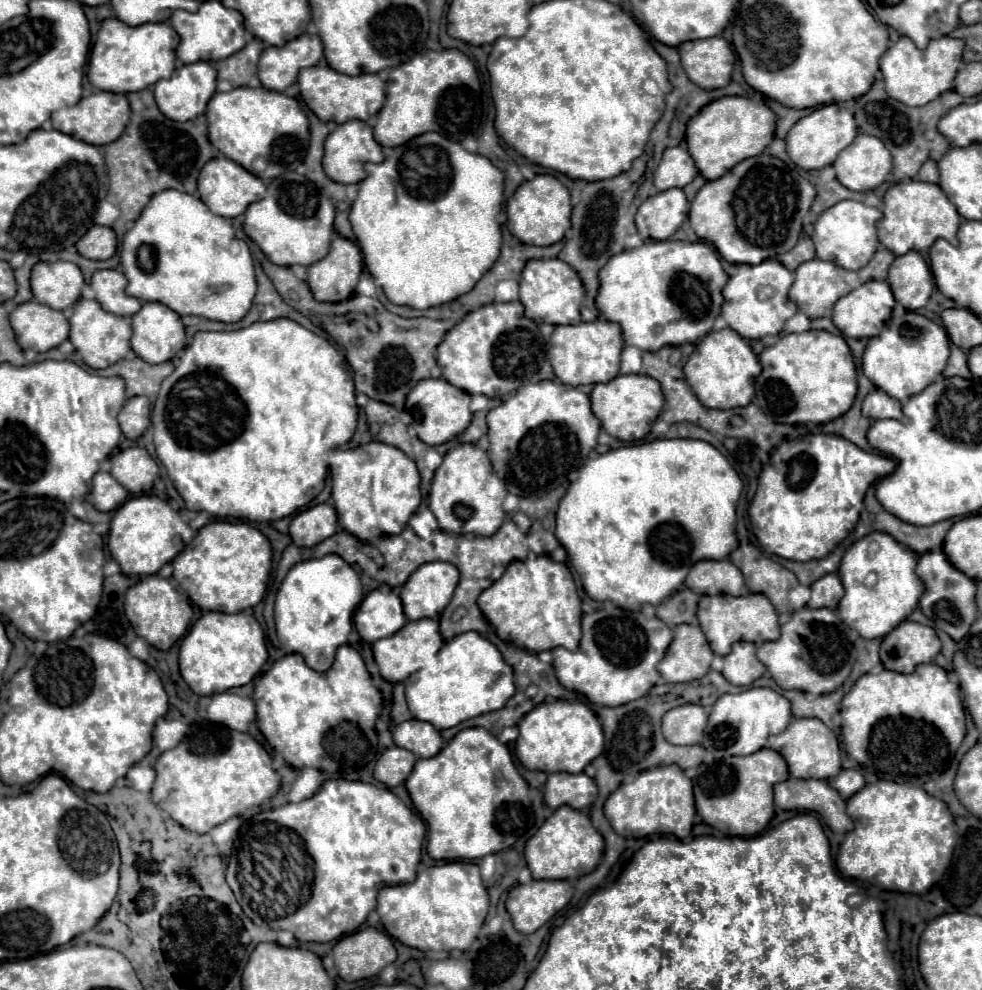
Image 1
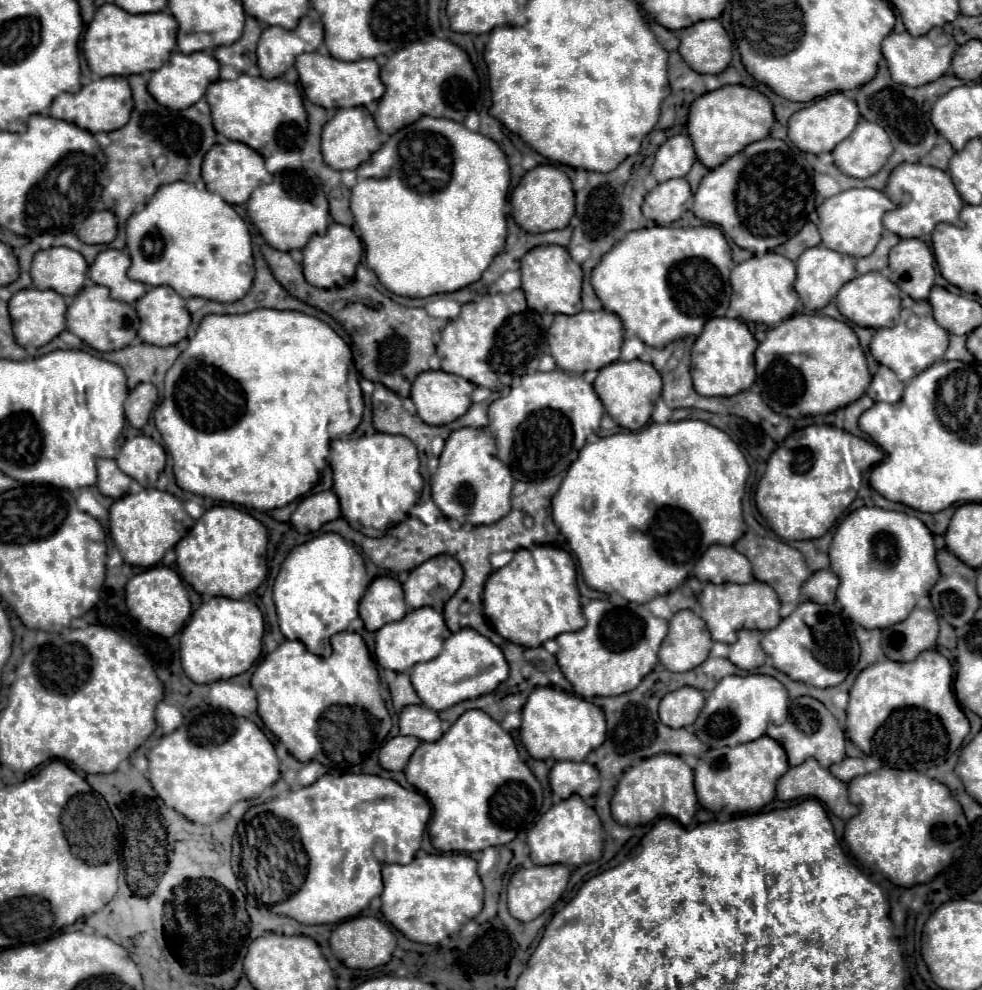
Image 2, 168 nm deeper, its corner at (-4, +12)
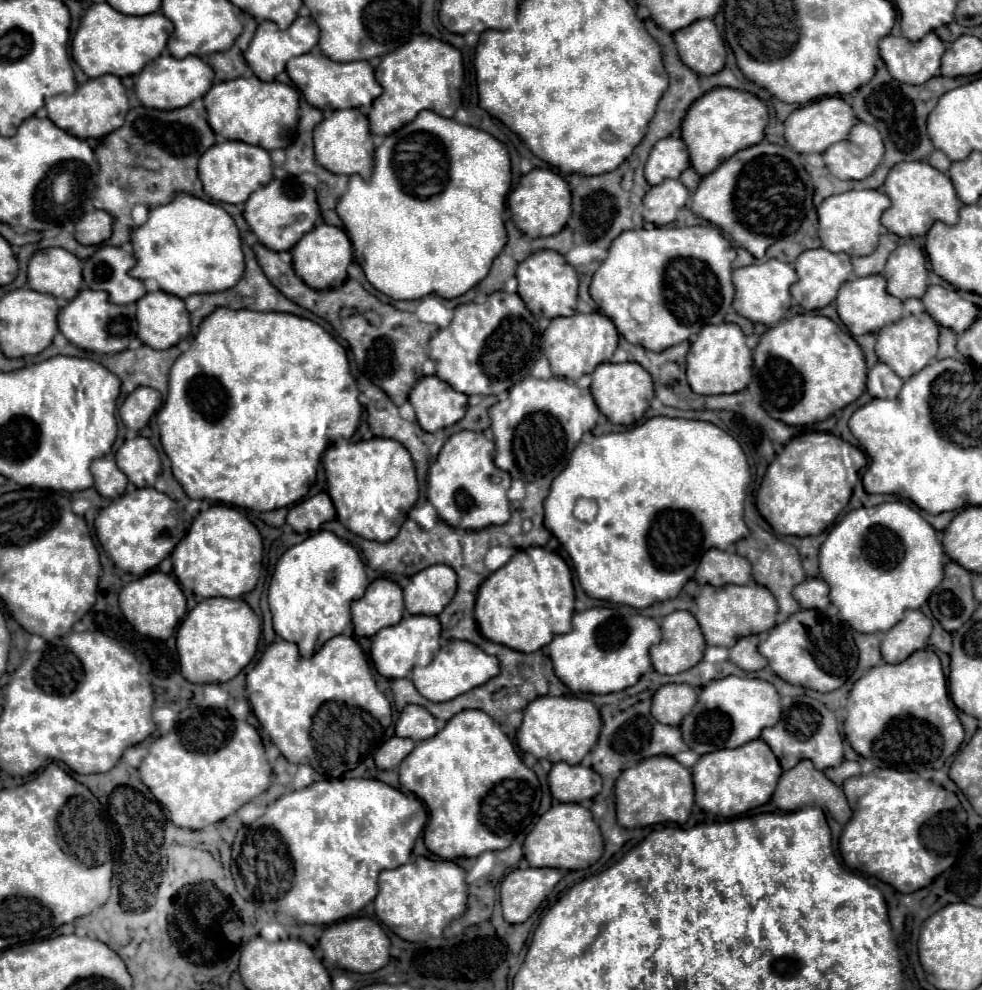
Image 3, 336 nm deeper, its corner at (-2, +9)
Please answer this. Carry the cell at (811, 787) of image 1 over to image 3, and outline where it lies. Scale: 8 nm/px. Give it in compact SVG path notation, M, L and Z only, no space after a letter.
M809 759L799 761L791 771L785 771L777 783L777 789L773 793L773 803L777 809L781 811L795 811L799 807L807 807L807 805L817 805L823 811L827 811L837 823L845 825L851 819L851 807L847 803L847 797L843 793L841 787L837 787L835 783L831 783L823 771L817 771L813 767L813 763Z

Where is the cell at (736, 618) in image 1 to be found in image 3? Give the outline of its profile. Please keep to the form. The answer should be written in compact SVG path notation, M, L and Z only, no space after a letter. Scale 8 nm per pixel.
M749 583L749 585L727 585L727 587L711 587L705 585L697 595L697 621L705 635L707 645L721 645L733 647L737 639L745 635L765 633L775 627L777 617L777 601L771 591L763 585Z

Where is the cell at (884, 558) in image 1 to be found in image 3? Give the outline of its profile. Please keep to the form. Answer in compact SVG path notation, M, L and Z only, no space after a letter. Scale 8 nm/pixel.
M887 501L871 509L861 507L849 511L819 547L819 571L821 579L829 583L829 599L839 609L841 619L859 633L885 633L903 619L903 611L919 609L927 603L931 591L943 579L945 561L947 557L937 539L937 531L905 501Z

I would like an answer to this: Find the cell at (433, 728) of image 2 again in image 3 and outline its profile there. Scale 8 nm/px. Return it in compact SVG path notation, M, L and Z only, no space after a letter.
M407 705L395 725L395 733L399 737L409 737L413 741L429 739L437 733L435 717L421 705Z

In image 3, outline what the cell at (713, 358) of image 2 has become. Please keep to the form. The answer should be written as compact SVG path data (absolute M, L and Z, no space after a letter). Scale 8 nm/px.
M721 323L703 327L703 331L691 343L687 353L687 383L699 395L737 393L747 387L753 373L751 349L745 343L745 335L735 323Z

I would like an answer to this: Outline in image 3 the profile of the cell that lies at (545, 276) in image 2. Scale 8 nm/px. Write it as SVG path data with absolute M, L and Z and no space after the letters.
M537 251L531 253L525 261L517 265L517 281L519 281L519 297L527 305L527 309L535 315L567 317L575 313L577 305L577 271L565 261L565 257L557 251Z

